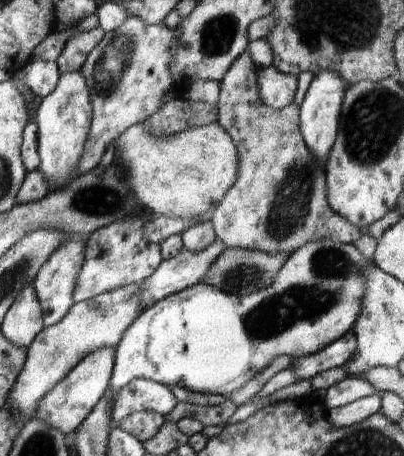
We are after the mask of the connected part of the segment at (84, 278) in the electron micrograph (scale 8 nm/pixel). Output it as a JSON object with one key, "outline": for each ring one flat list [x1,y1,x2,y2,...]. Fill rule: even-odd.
{"outline":[[127,216,121,222,103,226,87,241,87,262,79,276,75,302,91,300,99,294,145,281,162,264,162,247,147,242,145,217]]}

